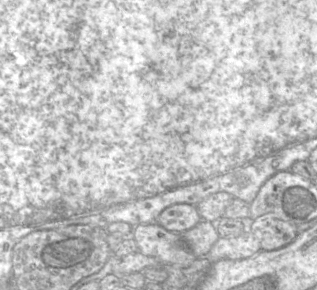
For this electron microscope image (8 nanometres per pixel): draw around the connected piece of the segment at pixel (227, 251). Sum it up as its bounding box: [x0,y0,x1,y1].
[205,232,261,263]

